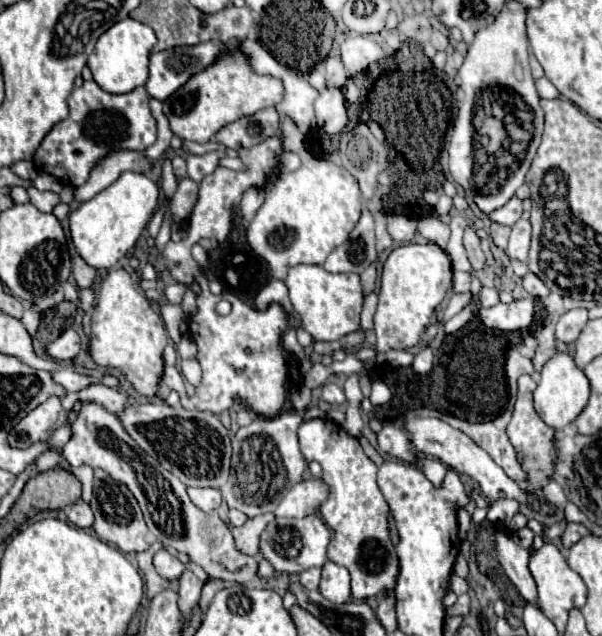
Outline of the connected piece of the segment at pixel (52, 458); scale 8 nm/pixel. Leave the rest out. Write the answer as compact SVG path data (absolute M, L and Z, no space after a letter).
M45 451L39 459L37 459L37 463L35 463L35 469L39 471L39 473L43 473L43 471L47 471L47 469L53 469L53 467L57 467L57 463L59 463L59 453L53 453L53 451Z

